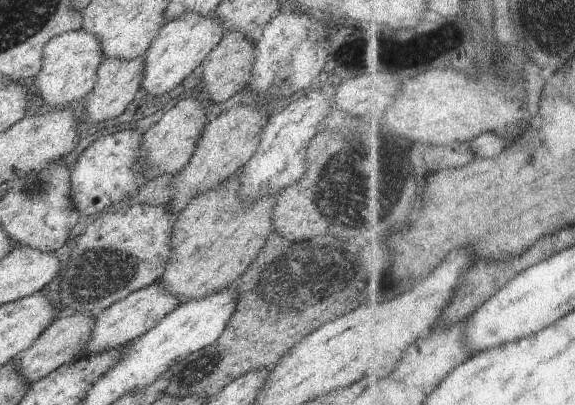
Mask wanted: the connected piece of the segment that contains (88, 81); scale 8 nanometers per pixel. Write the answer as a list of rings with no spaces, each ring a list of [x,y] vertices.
[[[84,28],[62,32],[51,38],[44,46],[42,70],[36,75],[36,86],[45,104],[67,107],[71,102],[82,100],[94,88],[96,73],[106,56],[100,40]]]

